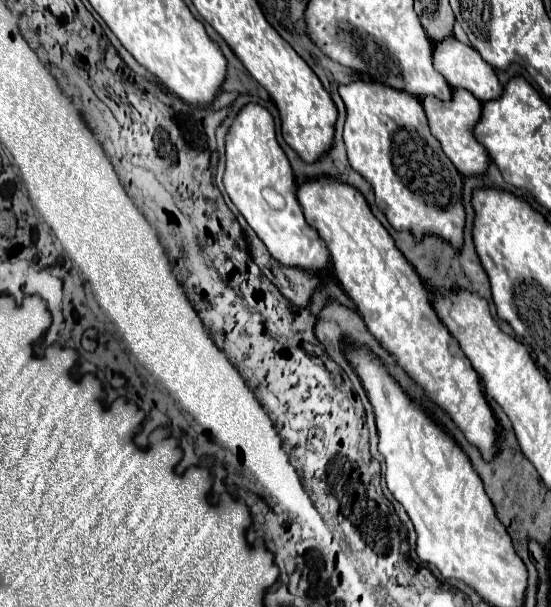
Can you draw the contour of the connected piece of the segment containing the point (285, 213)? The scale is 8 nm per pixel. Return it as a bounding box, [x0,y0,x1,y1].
[224,103,326,271]

